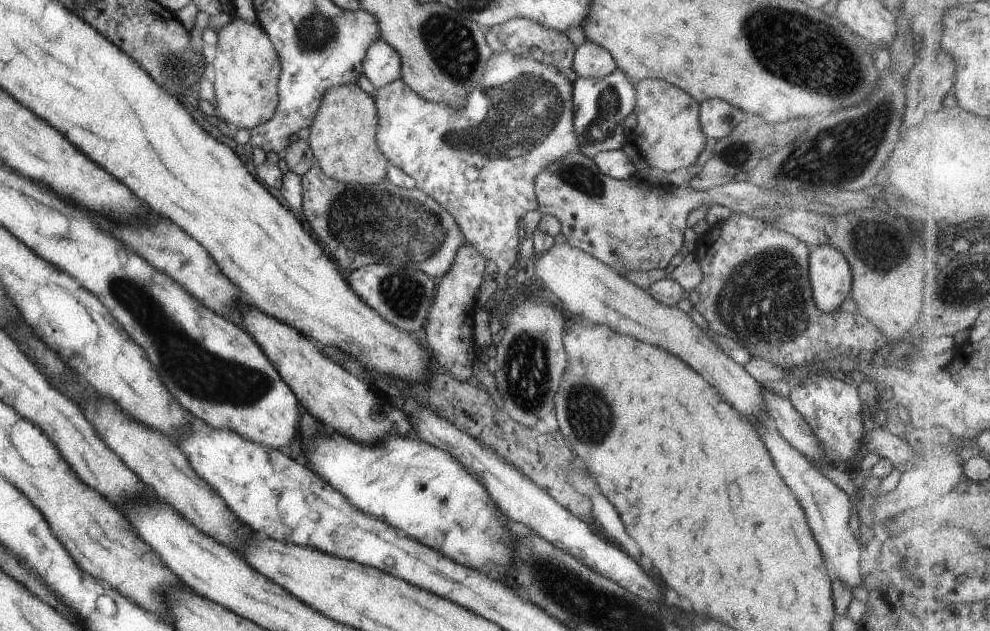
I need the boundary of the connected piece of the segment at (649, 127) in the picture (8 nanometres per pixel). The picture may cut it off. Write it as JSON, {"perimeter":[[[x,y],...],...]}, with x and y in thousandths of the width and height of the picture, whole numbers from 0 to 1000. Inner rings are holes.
{"perimeter":[[[651,125],[640,132],[642,143],[643,200],[634,225],[642,228],[643,238],[657,265],[682,271],[699,263],[711,238],[715,219],[707,200],[705,162],[691,149],[691,143],[671,127]]]}

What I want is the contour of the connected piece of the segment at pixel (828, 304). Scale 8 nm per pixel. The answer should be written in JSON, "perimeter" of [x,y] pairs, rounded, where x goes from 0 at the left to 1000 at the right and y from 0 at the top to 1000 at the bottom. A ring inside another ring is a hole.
{"perimeter":[[[831,387],[819,393],[817,409],[817,441],[820,453],[821,471],[826,491],[830,494],[846,494],[851,479],[860,469],[862,437],[856,409],[845,393]]]}

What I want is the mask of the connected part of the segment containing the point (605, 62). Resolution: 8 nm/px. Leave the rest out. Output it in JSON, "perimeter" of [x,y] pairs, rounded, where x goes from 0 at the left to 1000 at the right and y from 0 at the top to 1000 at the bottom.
{"perimeter":[[[590,68],[582,78],[579,106],[584,122],[614,120],[624,106],[618,86],[600,68]]]}

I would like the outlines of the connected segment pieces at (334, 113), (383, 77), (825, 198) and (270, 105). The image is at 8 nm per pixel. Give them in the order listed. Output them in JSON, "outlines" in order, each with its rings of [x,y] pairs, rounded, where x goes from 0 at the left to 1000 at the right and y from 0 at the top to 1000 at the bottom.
{"outlines":[[[[364,135],[335,136],[327,146],[317,193],[312,200],[311,228],[327,276],[341,288],[382,292],[392,284],[393,254],[381,230],[382,181],[378,157]]],[[[380,63],[366,95],[366,114],[368,128],[375,132],[378,139],[386,139],[405,124],[406,95],[392,67]]],[[[587,241],[572,244],[543,273],[540,303],[545,336],[566,349],[571,384],[578,393],[594,399],[628,437],[640,428],[672,426],[689,393],[697,336],[710,323],[727,323],[737,330],[739,338],[758,339],[768,330],[796,328],[798,334],[808,331],[838,342],[893,325],[891,303],[886,311],[878,311],[873,301],[845,301],[839,306],[808,301],[804,307],[798,307],[786,304],[784,298],[768,298],[760,288],[742,285],[712,303],[701,301],[695,293],[659,295],[657,288],[643,279],[632,285],[612,279],[602,263],[599,250]]],[[[236,29],[219,49],[218,86],[214,105],[216,106],[216,149],[218,149],[219,184],[224,187],[224,197],[232,200],[232,206],[257,203],[266,193],[271,193],[277,184],[281,168],[281,127],[283,127],[283,89],[273,67],[271,54],[265,48],[261,32],[248,35],[244,29]]]]}

